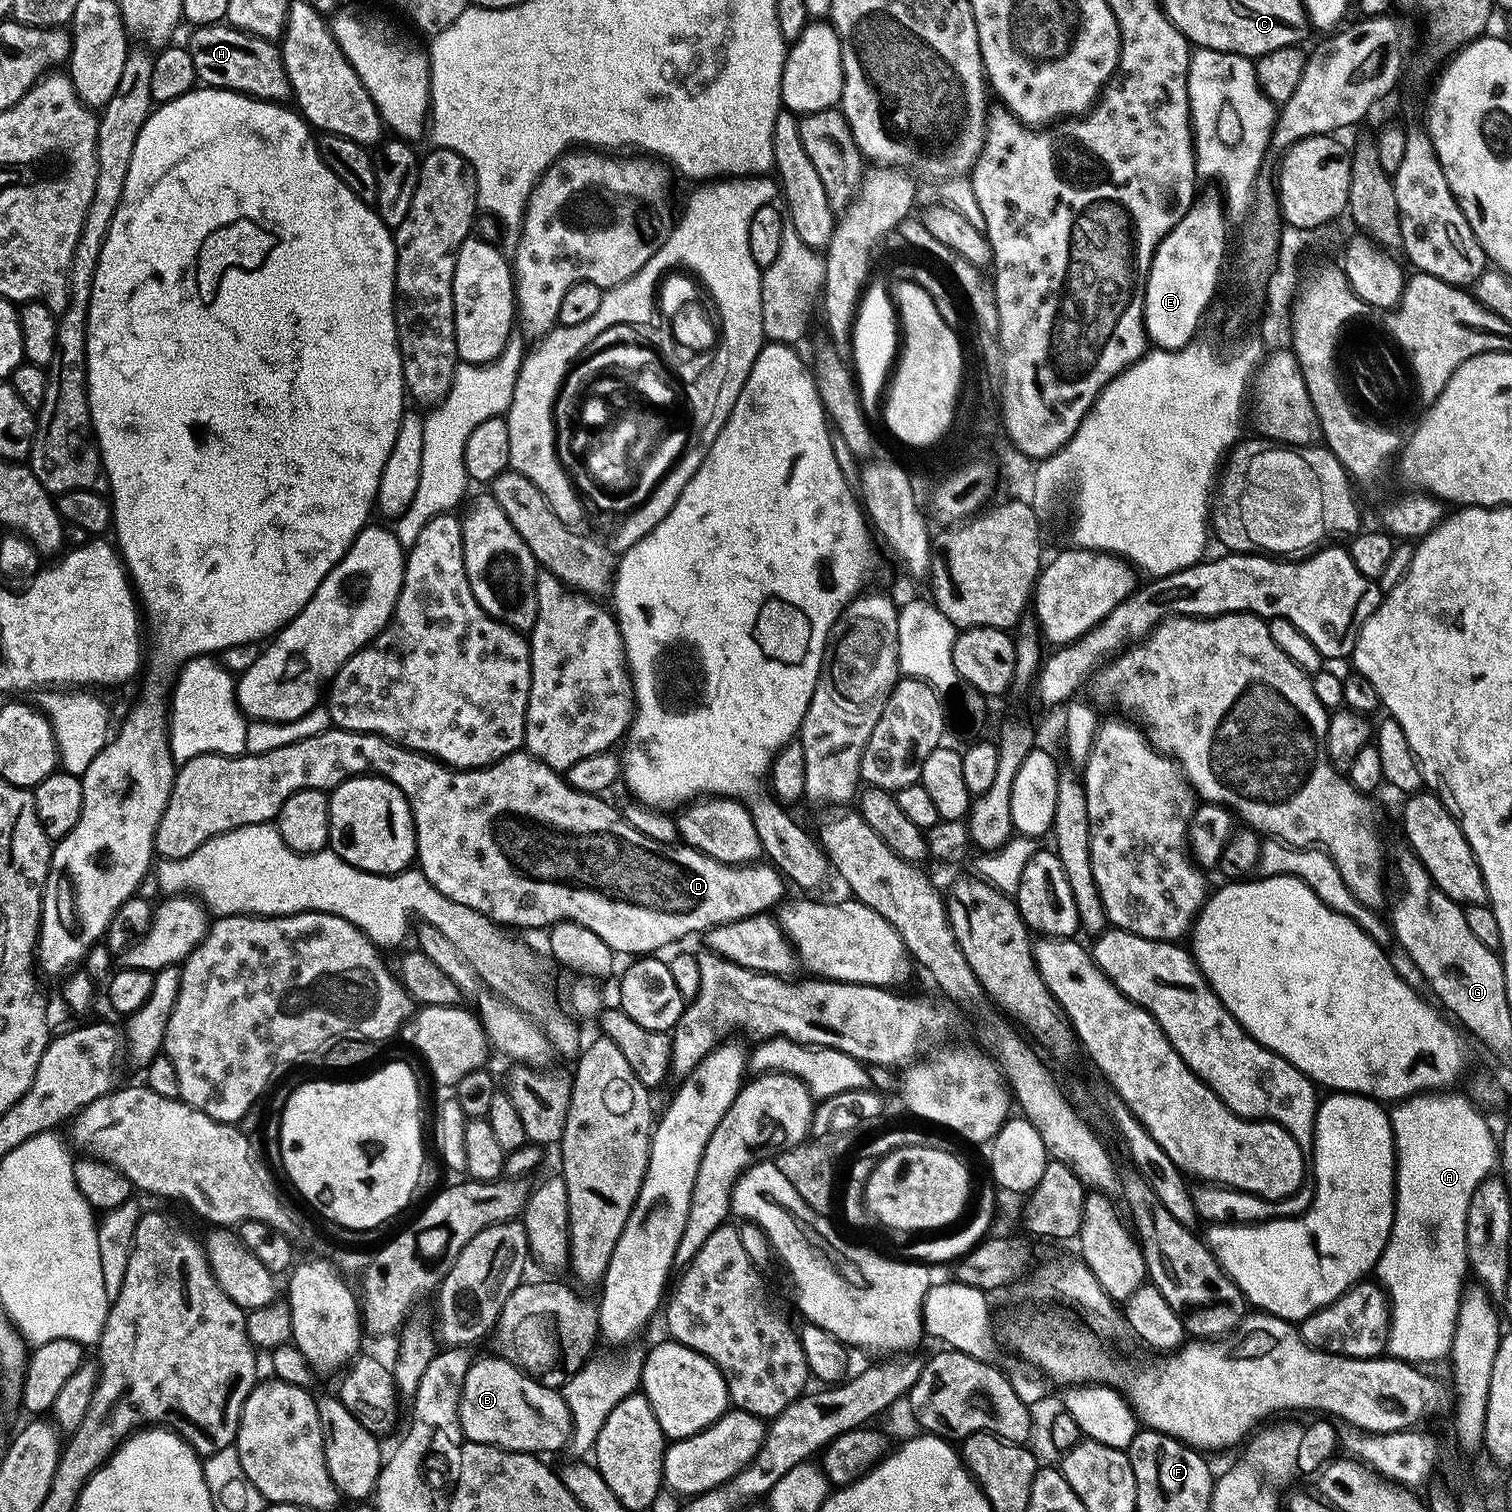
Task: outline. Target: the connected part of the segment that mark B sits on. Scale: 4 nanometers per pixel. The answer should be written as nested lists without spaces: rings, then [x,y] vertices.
[[[489,1357],[475,1359],[465,1376],[459,1402],[463,1439],[473,1444],[492,1444],[511,1452],[545,1454],[544,1452],[556,1452],[559,1448],[567,1449],[572,1439],[572,1414],[561,1391],[538,1383],[504,1358]]]

